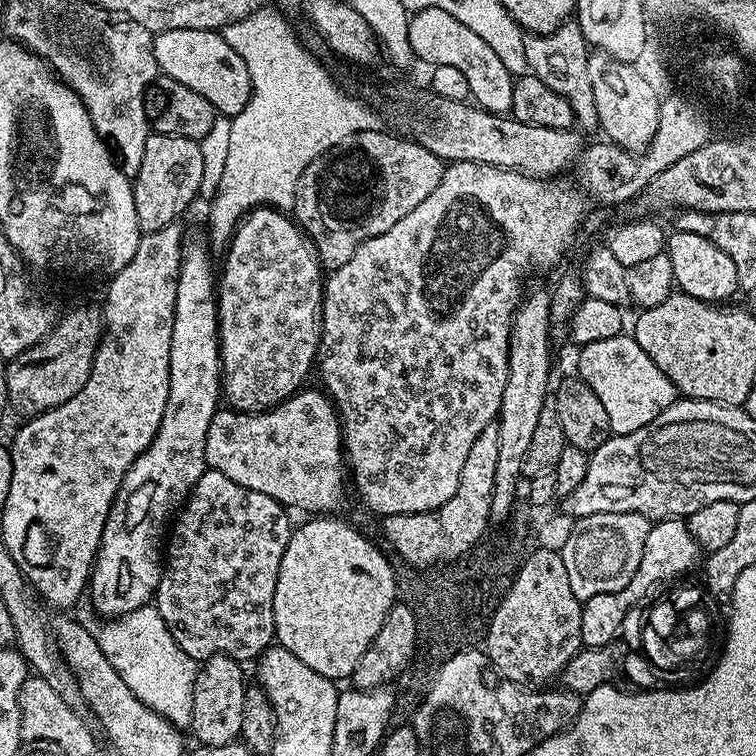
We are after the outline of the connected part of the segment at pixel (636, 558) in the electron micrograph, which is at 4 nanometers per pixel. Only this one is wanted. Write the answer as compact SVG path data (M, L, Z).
M633 512L582 516L573 523L572 533L566 538L566 546L560 548L559 554L562 562L566 562L570 587L581 602L594 598L594 594L610 594L614 590L622 590L622 586L634 578L634 570L638 570L642 562L642 546L646 546L646 534L650 534L652 525L653 521Z

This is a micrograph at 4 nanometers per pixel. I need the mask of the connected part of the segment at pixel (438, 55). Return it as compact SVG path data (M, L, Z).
M431 8L415 13L409 22L409 40L417 61L425 60L428 66L441 64L462 70L462 74L466 74L466 82L476 84L476 92L480 92L480 96L492 96L492 92L496 92L496 84L500 84L500 76L496 76L496 72L500 72L500 68L496 68L496 60L492 60L490 46L486 46L474 30L462 26L458 18L446 14L446 10Z

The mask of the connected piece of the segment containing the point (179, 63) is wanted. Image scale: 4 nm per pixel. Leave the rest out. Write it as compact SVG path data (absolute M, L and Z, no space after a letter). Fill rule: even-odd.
M219 31L157 32L152 41L152 53L157 69L163 75L174 78L174 82L182 82L182 86L190 86L190 90L202 94L202 98L213 104L219 115L229 118L237 116L252 97L252 82L246 70L246 62Z

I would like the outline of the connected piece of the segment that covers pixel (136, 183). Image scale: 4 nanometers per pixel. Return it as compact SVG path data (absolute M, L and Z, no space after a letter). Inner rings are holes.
M153 131L146 138L146 146L142 150L142 158L138 170L134 173L132 180L132 193L134 194L134 210L138 210L138 226L141 233L153 232L154 230L162 230L166 226L177 223L181 218L180 215L191 206L192 203L197 203L200 195L200 187L202 186L202 150L200 149L199 140L191 140L190 138L178 138L174 134L162 134L158 131Z

